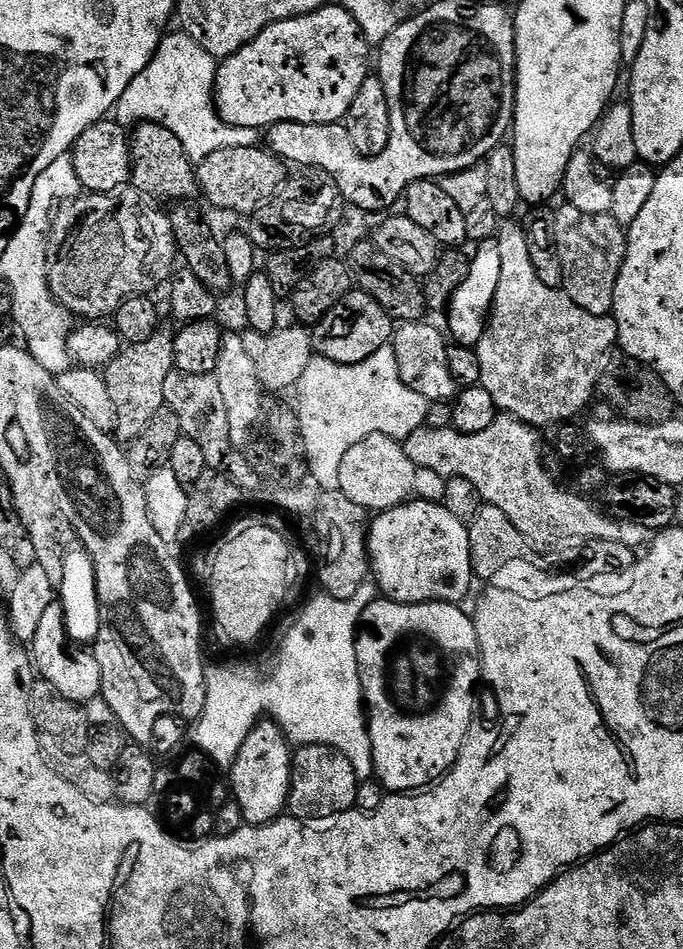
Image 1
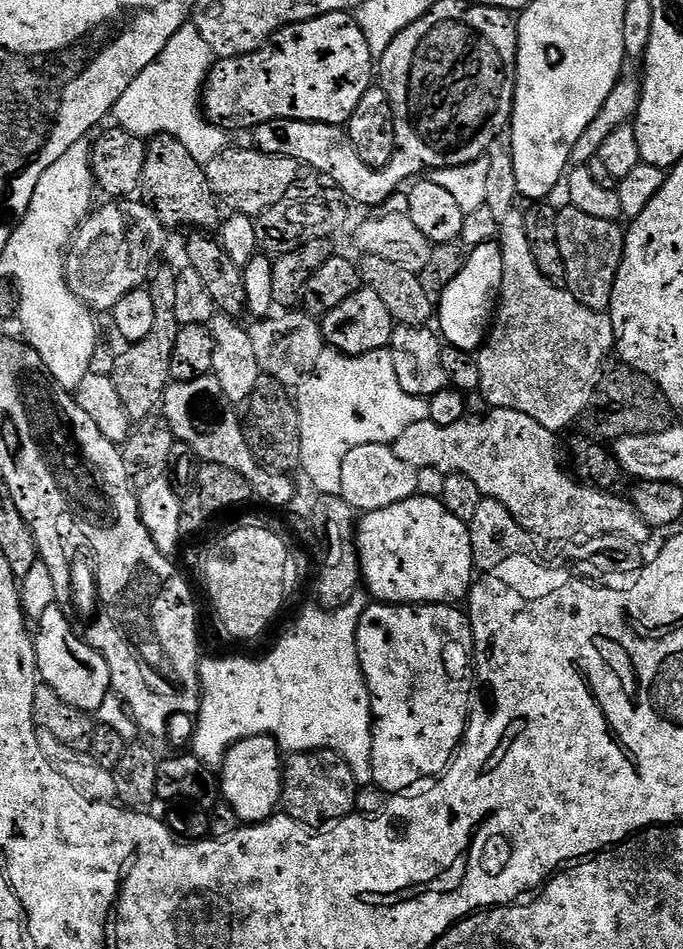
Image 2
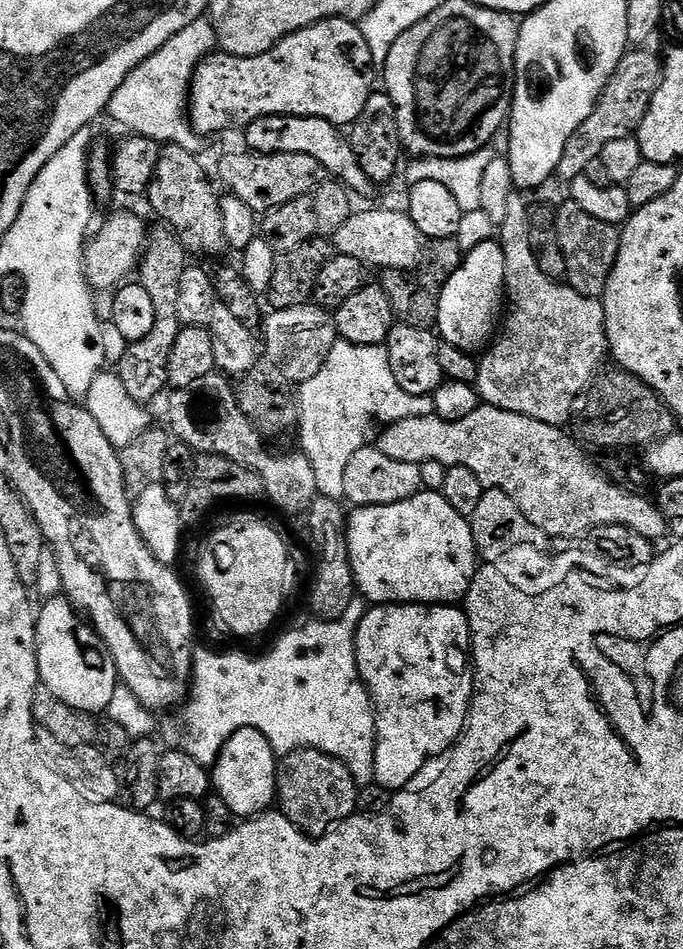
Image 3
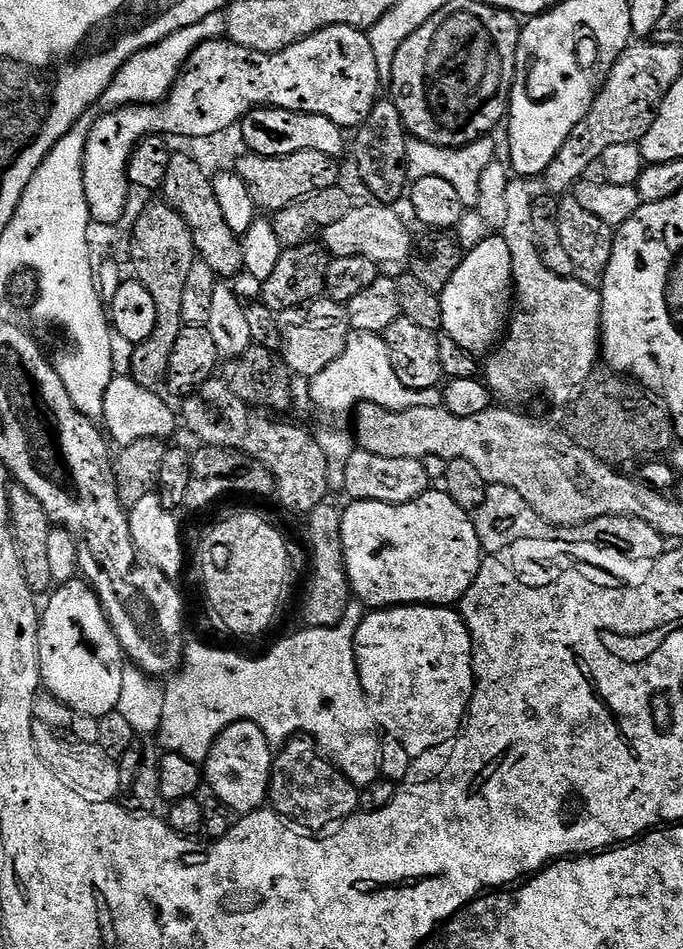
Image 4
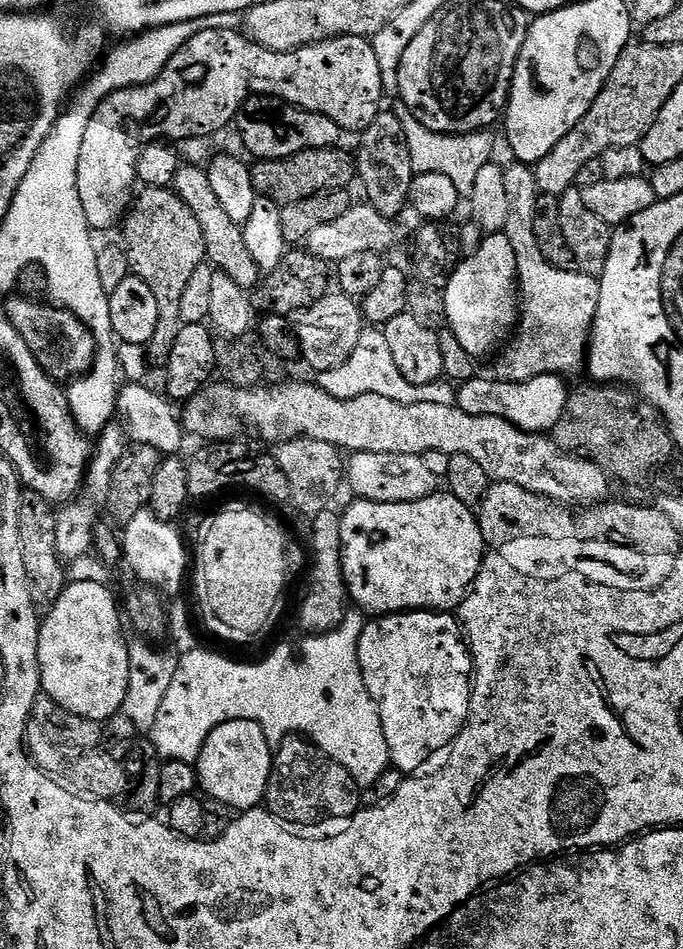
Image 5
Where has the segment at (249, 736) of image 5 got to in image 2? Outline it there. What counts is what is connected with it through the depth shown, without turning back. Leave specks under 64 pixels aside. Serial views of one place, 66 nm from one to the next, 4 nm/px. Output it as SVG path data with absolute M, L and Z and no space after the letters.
M251 736L238 741L226 754L224 767L218 772L218 792L240 822L245 825L261 824L281 807L283 781L282 749L276 739L272 736Z

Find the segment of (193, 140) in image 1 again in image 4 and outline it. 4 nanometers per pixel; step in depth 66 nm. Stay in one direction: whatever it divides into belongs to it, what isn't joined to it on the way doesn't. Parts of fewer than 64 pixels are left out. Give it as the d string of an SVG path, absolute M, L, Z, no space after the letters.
M215 12L202 18L202 22L194 22L194 26L186 26L182 30L162 38L162 42L142 49L118 70L118 74L96 103L95 111L103 114L114 112L118 108L125 108L128 104L159 104L167 100L168 91L176 85L176 79L180 77L180 69L184 67L190 54L194 54L194 50L198 46L202 46L202 42L219 40L224 35L224 12Z

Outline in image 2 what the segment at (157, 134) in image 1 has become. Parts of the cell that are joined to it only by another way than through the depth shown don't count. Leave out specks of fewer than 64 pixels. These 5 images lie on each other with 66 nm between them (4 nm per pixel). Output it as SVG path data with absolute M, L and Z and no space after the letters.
M153 136L147 141L147 146L146 166L140 187L143 199L159 216L165 229L215 229L222 220L221 205L210 186L205 165L198 163L194 154L190 154L190 150L186 150L186 146L182 146L182 142L178 142L178 138L173 136Z

